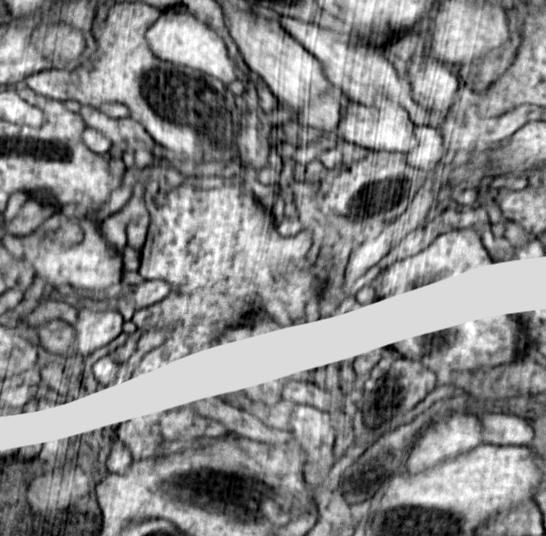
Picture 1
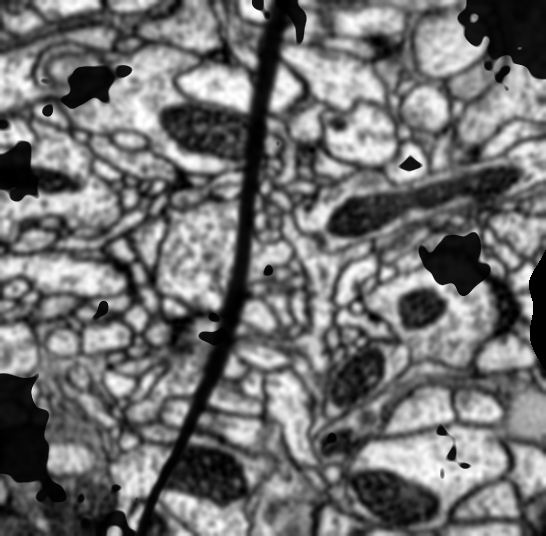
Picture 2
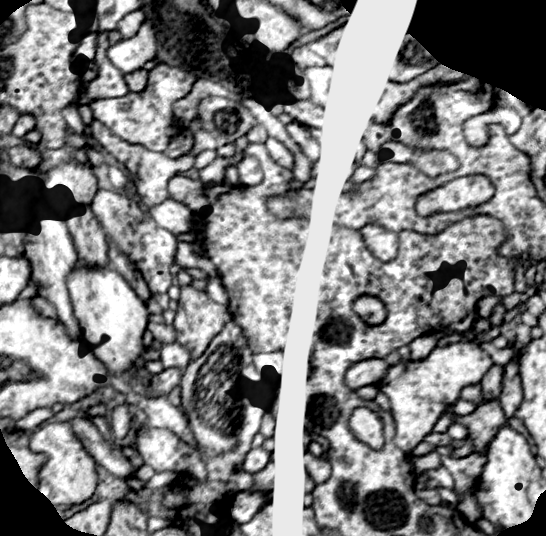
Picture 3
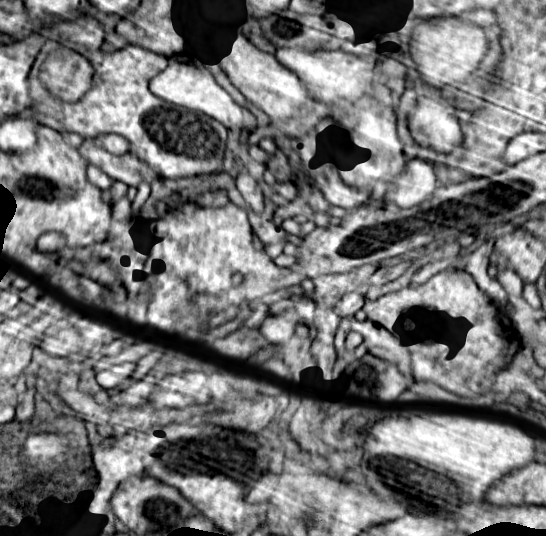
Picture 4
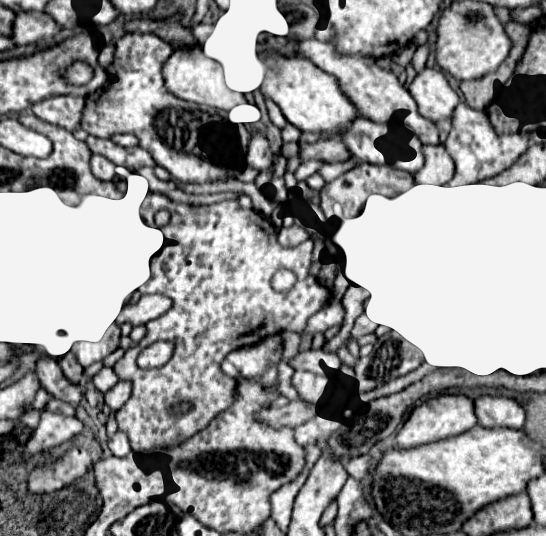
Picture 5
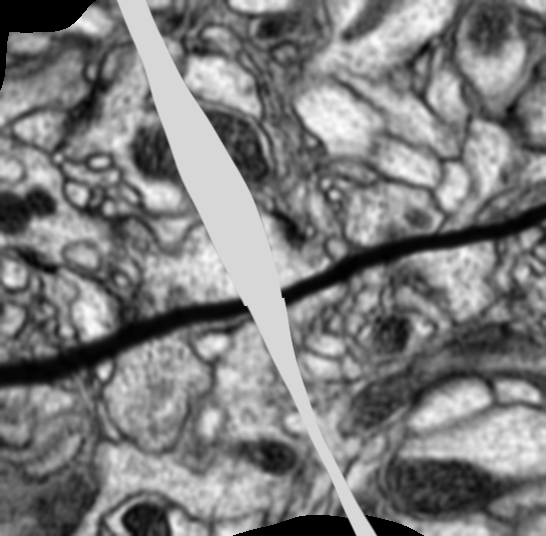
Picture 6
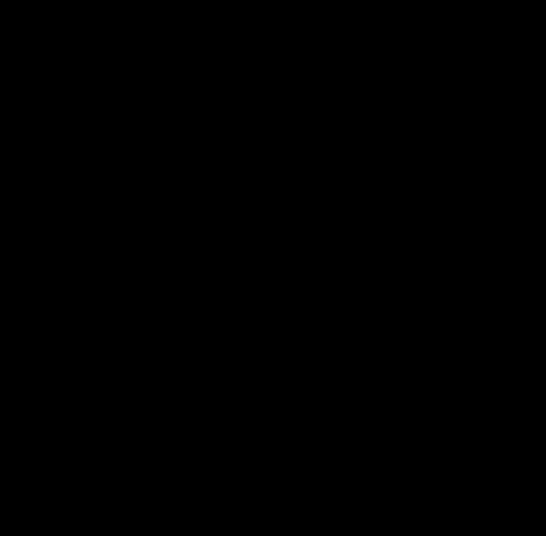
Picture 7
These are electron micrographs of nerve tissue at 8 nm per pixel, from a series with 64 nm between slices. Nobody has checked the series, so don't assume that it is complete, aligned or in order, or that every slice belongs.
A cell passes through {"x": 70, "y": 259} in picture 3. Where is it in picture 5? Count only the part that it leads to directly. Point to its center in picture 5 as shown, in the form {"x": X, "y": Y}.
{"x": 378, "y": 92}

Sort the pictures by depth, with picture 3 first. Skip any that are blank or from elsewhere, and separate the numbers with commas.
3, 6, 5, 1, 2, 4

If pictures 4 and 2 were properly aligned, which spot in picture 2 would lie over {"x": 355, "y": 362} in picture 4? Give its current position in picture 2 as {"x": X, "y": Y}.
{"x": 351, "y": 356}

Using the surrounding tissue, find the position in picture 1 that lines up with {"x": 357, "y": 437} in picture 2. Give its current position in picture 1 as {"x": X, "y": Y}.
{"x": 377, "y": 474}

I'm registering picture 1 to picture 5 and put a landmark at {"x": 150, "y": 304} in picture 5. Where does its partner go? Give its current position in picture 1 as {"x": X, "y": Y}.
{"x": 151, "y": 289}

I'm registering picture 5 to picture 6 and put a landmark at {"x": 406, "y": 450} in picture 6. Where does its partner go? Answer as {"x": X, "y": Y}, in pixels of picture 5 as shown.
{"x": 397, "y": 467}

